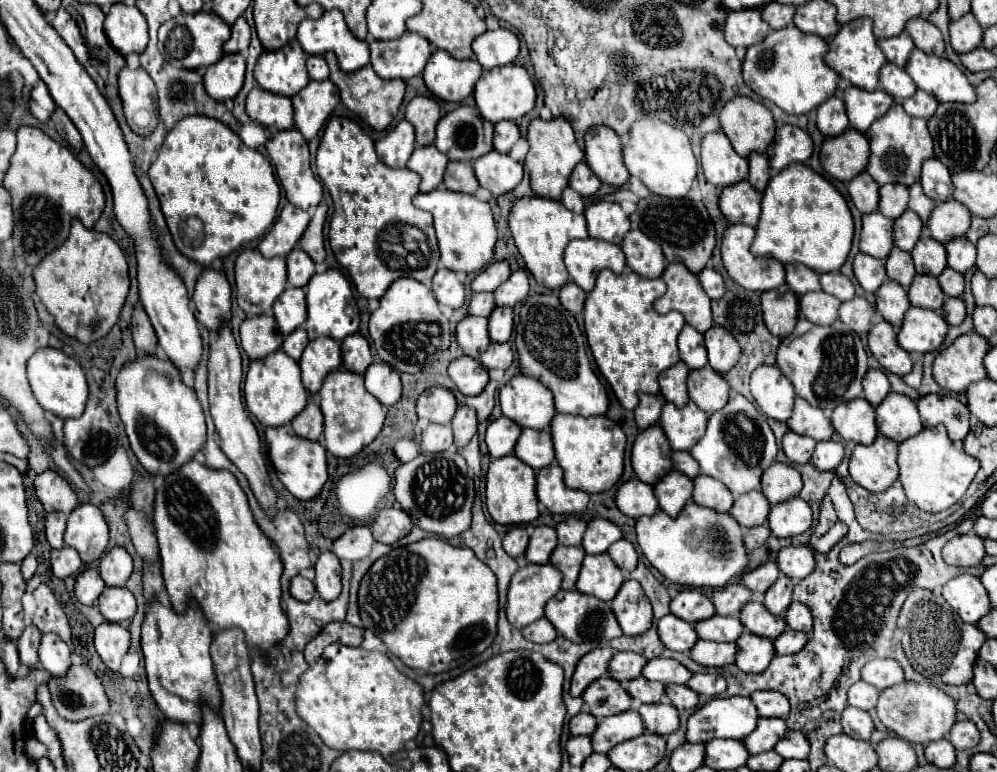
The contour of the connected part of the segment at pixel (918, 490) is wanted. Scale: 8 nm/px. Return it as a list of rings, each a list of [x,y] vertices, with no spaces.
[[[945,425],[923,429],[919,435],[903,441],[899,445],[899,481],[905,489],[905,495],[921,511],[939,513],[953,507],[971,485],[973,477],[979,471],[979,461],[967,455],[963,449],[947,437]]]

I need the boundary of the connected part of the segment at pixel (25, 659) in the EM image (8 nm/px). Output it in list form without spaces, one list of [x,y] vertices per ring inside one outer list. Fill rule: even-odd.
[[[27,625],[21,633],[21,637],[17,639],[17,649],[19,649],[19,657],[21,657],[21,665],[23,667],[37,667],[39,665],[39,657],[37,657],[37,647],[41,641],[41,633],[35,625]]]

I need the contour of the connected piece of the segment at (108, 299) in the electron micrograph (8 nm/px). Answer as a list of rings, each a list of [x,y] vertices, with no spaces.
[[[79,219],[71,221],[71,233],[63,241],[63,245],[59,245],[49,255],[45,255],[45,259],[33,269],[33,279],[35,279],[35,291],[39,299],[43,301],[47,311],[55,317],[57,327],[81,343],[93,343],[109,333],[109,329],[119,319],[121,307],[129,291],[127,259],[123,249],[109,235],[99,233],[95,229],[87,229]]]

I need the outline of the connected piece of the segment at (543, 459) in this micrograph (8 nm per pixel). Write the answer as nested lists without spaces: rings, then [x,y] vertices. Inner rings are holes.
[[[523,429],[517,445],[515,445],[515,455],[527,463],[533,469],[543,469],[555,461],[553,453],[553,439],[549,429]]]

